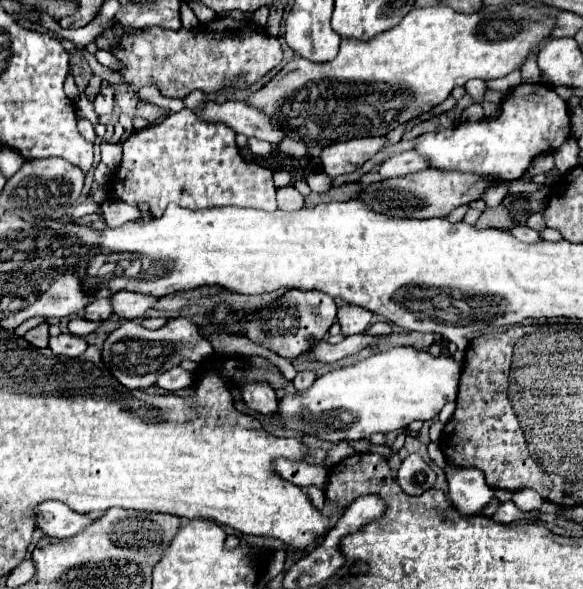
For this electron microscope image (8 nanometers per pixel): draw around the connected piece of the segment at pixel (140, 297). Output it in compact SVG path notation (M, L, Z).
M116 292L112 296L112 306L114 306L114 314L118 318L124 320L136 320L136 318L144 318L146 312L150 308L154 308L154 304L160 298L152 298L150 294L132 294L132 292Z

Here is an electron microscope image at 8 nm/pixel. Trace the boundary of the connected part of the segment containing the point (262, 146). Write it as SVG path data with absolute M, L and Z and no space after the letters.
M252 137L248 140L248 148L250 148L254 155L261 155L269 162L269 156L272 152L272 146L270 143Z

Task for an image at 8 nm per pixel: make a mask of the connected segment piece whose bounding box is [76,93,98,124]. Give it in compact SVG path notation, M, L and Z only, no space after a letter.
M84 93L79 95L79 100L76 103L77 114L79 116L88 119L92 124L98 122L98 116L94 111L93 102Z

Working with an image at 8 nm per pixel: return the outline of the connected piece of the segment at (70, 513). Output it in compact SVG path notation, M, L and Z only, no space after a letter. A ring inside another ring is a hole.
M42 502L34 512L38 528L42 528L46 536L56 536L56 538L74 536L86 530L94 522L94 518L90 518L88 514L78 514L62 502Z

